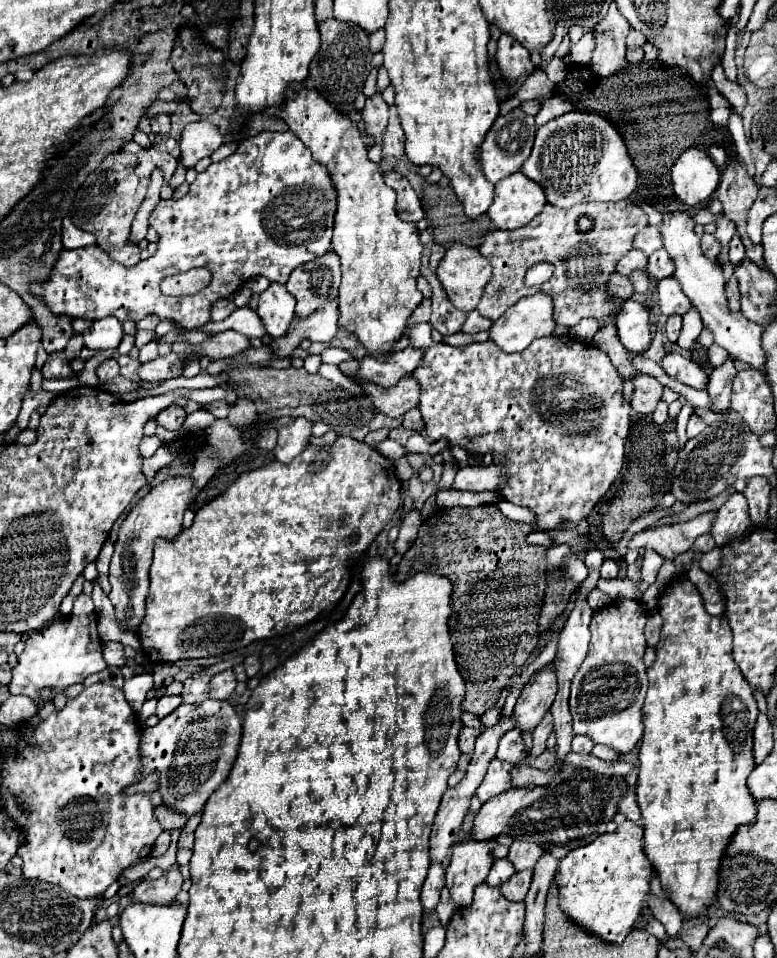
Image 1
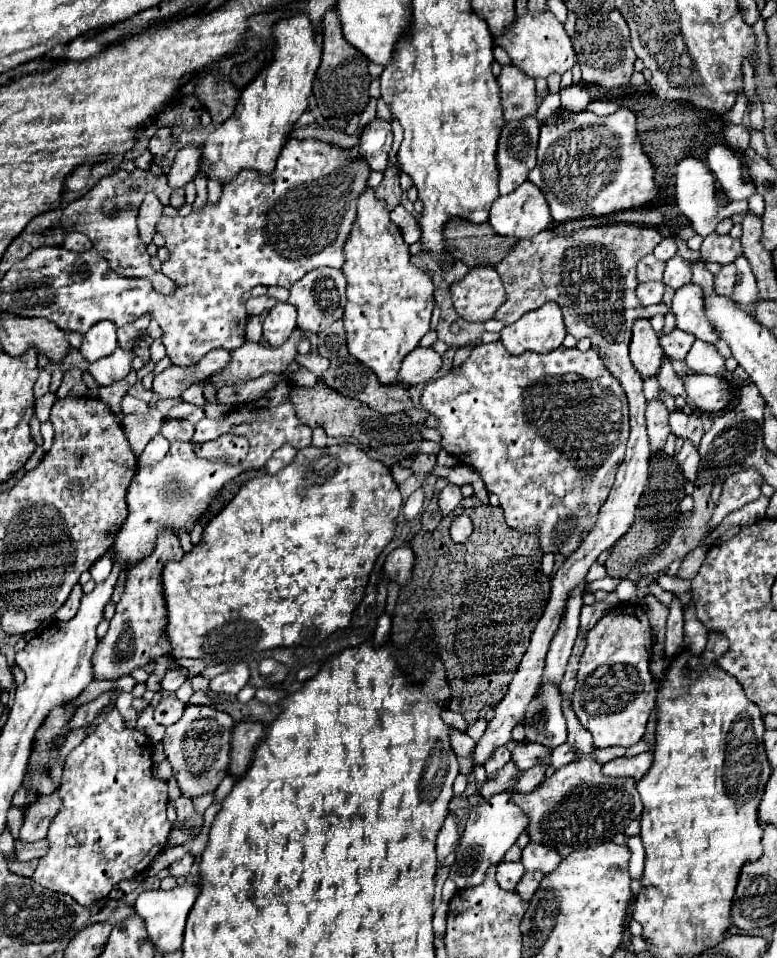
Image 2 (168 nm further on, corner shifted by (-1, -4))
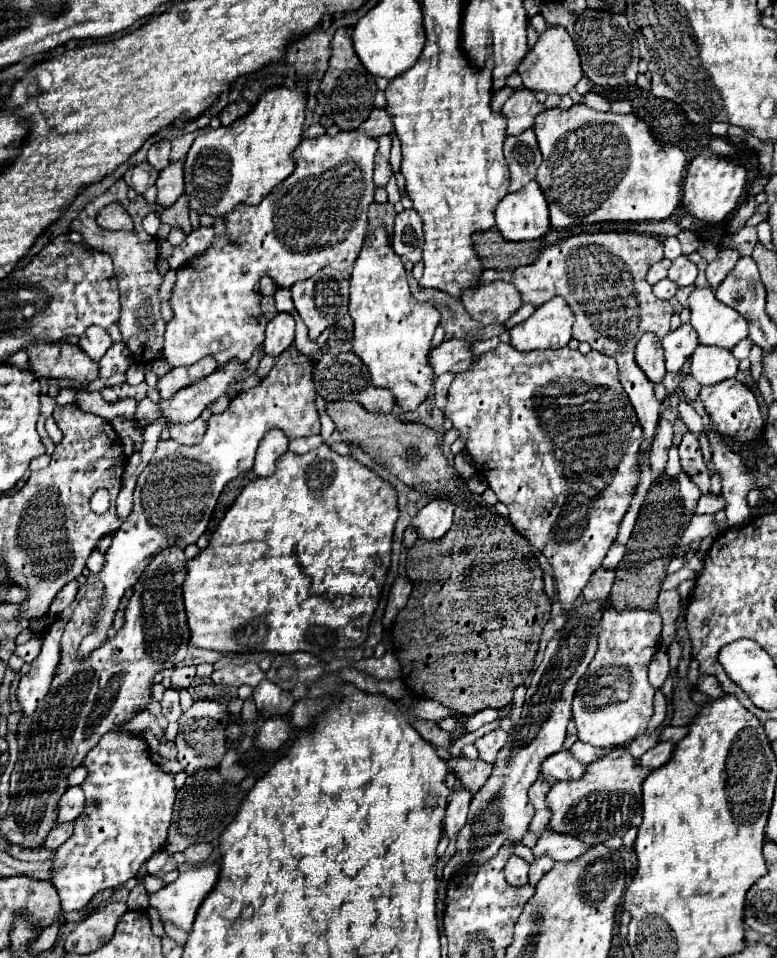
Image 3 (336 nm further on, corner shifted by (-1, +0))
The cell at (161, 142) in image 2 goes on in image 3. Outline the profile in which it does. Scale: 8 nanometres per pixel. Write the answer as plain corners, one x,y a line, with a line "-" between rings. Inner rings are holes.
159,141
159,143
155,143
155,145
149,149
147,161
149,161
149,165
151,165
155,171
163,171
163,169
171,163
169,153
171,153
171,143
169,143
169,141

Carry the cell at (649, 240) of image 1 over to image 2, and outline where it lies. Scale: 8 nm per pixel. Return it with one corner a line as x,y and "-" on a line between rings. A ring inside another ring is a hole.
663,239
663,241
657,245
657,249
653,251
653,255
655,255
657,259
661,259
661,261
667,261
669,257
675,255
675,251
677,251
677,247
675,247
673,239

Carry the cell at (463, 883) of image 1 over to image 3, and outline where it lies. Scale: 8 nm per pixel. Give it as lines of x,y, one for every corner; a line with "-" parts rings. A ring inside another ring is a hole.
603,599
575,605
567,615
565,625
547,643
543,661
531,675
523,715
513,733
509,733
509,741
501,747
501,753
497,753
489,781
477,791
477,795
473,795
467,823
457,839
457,853
445,865
443,879
449,879
455,871
469,865
471,861
475,865
485,863
497,855
505,839
521,839
527,833
527,827
533,819
533,805
527,797
527,791
541,773
541,761
563,749
567,723
571,719
571,701
579,679
585,675
589,661
593,661
597,653
599,625
605,607
607,603

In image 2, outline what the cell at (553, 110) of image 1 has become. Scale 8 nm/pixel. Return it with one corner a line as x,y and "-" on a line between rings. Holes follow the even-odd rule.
591,101
591,103
587,105
587,111
595,113
595,115
611,115
611,113
615,113
617,109
619,109
619,105
613,103
613,101

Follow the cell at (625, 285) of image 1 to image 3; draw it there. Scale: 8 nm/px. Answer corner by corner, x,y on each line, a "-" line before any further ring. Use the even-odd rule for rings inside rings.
663,279
653,287
653,293
657,293
659,299
671,299
677,293
677,289
679,289
677,283
673,283
671,279

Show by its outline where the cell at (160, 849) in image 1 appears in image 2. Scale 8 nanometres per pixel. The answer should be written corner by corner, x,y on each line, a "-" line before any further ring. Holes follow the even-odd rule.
185,855
183,859
169,865
169,873
171,877
185,877
190,874
191,865
193,865
193,855

